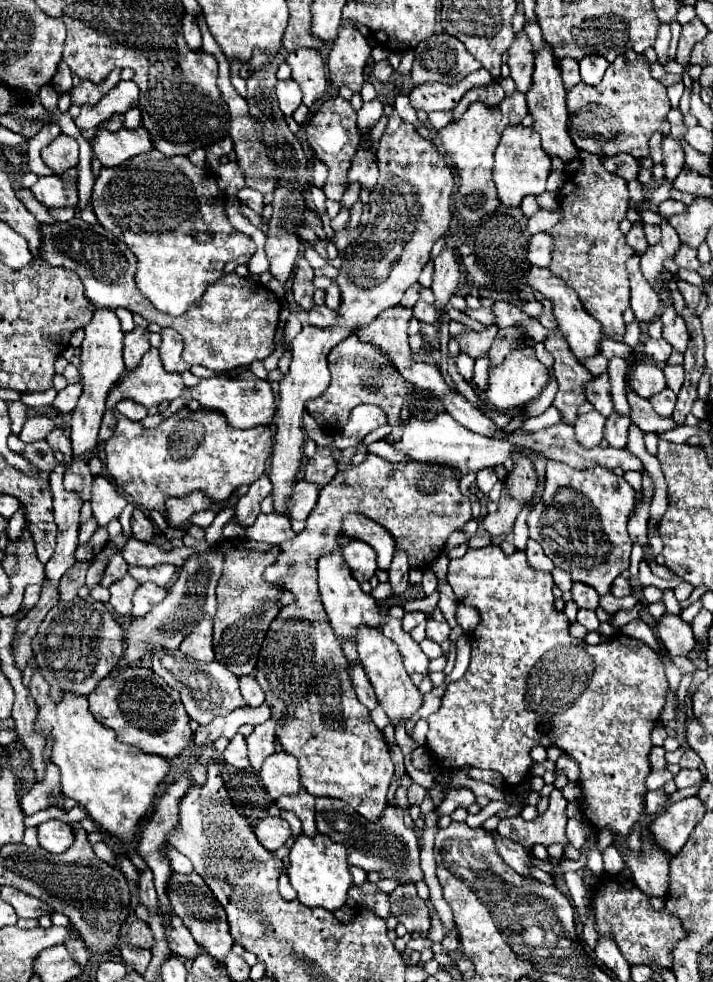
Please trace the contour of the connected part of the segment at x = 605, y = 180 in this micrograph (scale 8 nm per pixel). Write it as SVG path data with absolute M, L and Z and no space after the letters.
M581 152L579 156L583 160L583 168L567 176L565 186L557 194L563 218L549 230L555 238L549 270L579 294L585 310L603 324L607 338L623 340L623 310L629 306L629 278L625 262L633 256L625 234L619 230L619 222L629 210L627 180L607 172L597 154Z

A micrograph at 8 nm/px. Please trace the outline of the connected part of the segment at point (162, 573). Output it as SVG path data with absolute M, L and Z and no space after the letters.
M161 564L161 566L153 566L153 568L143 568L143 566L129 566L129 574L137 580L137 582L155 582L157 586L169 586L173 576L175 576L177 568L171 564Z

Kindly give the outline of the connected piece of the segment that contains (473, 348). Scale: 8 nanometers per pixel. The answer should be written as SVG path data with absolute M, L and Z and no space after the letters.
M497 326L485 328L481 332L475 332L471 328L465 328L463 334L453 336L453 338L461 346L461 352L465 352L473 360L477 360L477 358L481 358L491 348L491 342L493 342L495 334L497 334Z

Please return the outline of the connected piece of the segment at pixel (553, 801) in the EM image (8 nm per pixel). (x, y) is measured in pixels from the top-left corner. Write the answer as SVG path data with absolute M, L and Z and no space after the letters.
M553 790L549 796L549 808L545 814L537 816L535 820L523 820L521 816L503 818L499 822L499 836L509 838L531 850L535 844L551 846L555 842L567 846L569 840L565 836L567 826L567 814L565 814L567 800L561 796L559 790Z

